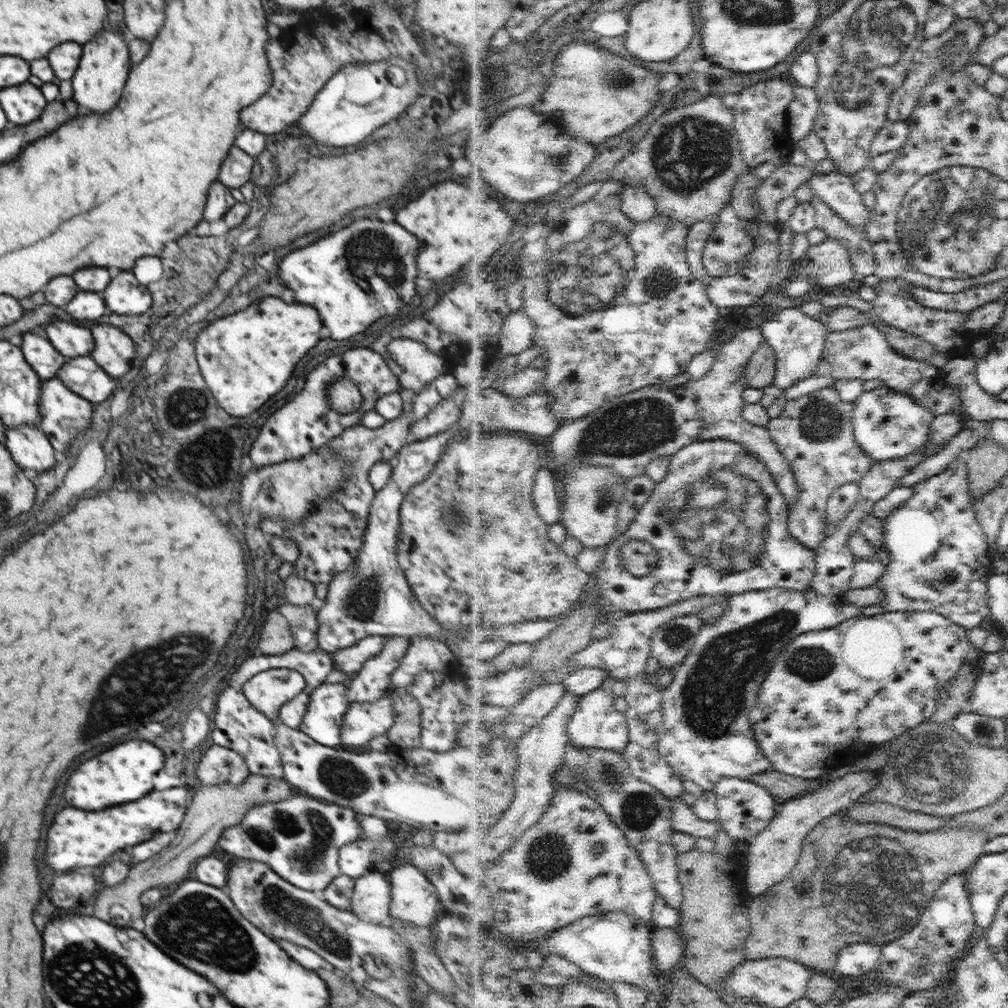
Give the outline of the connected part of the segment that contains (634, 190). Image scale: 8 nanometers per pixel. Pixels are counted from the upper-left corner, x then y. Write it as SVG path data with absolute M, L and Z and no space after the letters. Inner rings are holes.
M646 185L626 187L622 210L630 220L636 223L650 221L660 216L657 201Z

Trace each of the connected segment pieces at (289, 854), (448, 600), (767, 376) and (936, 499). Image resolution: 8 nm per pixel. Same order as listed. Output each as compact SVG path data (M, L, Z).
M297 791L286 800L249 808L238 824L222 831L217 843L228 854L263 862L290 884L321 895L330 882L341 874L339 850L345 844L363 838L364 834L358 814L350 807L342 808L308 796Z
M494 432L494 433L468 433L462 436L458 436L458 438L450 439L447 443L447 447L445 451L441 454L439 461L434 465L434 468L430 471L430 474L421 482L416 483L415 486L405 494L404 500L402 501L400 510L399 510L399 521L400 521L400 530L399 530L399 539L397 542L397 559L400 568L403 570L404 576L412 592L416 595L418 602L424 607L426 610L426 614L430 614L430 616L434 616L440 624L444 624L446 626L445 630L453 632L458 635L460 630L474 629L474 628L484 628L486 630L494 630L498 628L507 628L512 627L516 628L519 624L524 624L529 621L538 621L541 619L552 619L552 618L561 618L567 614L570 614L574 608L576 608L582 601L583 598L590 592L591 585L594 583L594 576L590 573L586 572L581 566L578 566L574 561L571 560L570 556L567 555L564 550L560 546L557 545L557 542L554 542L554 539L551 534L551 524L541 515L539 508L537 507L537 502L535 498L535 486L537 485L538 473L541 472L543 467L547 465L549 462L540 454L540 448L534 444L534 442L530 442L528 438L521 438L513 434L510 436L508 432Z
M768 340L754 353L747 368L751 388L765 389L774 385L777 374L777 352Z
M955 459L940 474L931 476L928 480L923 480L913 486L914 496L894 512L893 516L886 521L886 544L884 546L891 554L891 563L888 565L887 573L884 573L878 584L883 586L885 590L885 601L882 606L889 612L907 612L907 611L931 611L936 614L944 615L948 619L952 619L954 623L966 629L974 629L979 627L986 616L990 615L988 592L988 579L994 574L992 567L993 553L988 548L985 534L977 519L977 511L974 510L975 498L970 494L969 470L966 466L966 459Z

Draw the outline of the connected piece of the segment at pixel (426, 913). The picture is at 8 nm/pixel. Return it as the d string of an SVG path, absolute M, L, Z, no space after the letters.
M394 864L394 870L388 874L391 886L391 910L389 916L417 928L433 927L443 913L436 887L427 876L412 864Z

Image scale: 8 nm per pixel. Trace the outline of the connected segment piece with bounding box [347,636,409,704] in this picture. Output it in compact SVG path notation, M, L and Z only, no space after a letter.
M386 637L380 655L368 659L359 672L351 677L347 697L350 704L376 702L390 694L390 678L405 656L408 644L408 637Z

